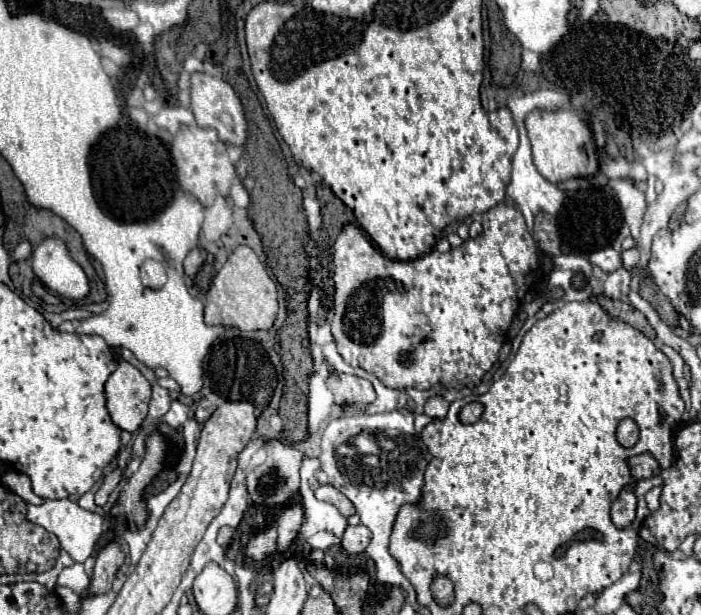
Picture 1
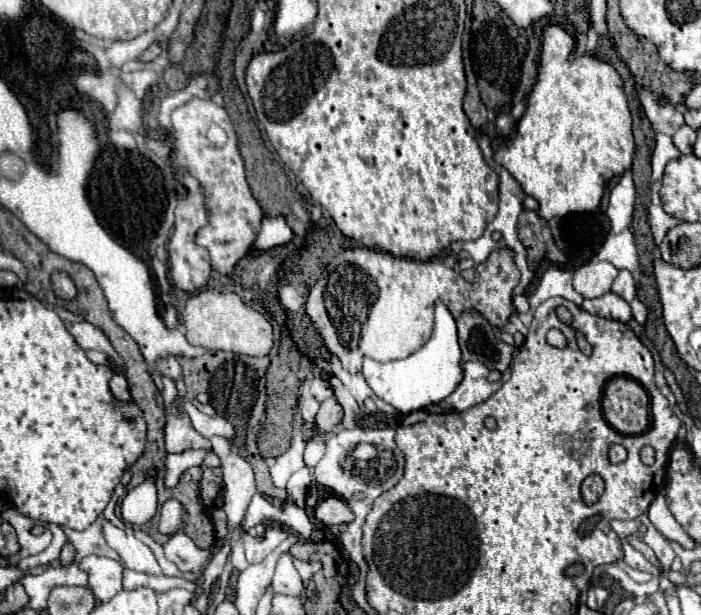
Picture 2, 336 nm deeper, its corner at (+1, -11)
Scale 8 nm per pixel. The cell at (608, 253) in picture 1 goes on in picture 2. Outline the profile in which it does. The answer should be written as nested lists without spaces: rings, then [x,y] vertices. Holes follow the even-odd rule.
[[[590,261],[576,269],[574,273],[574,289],[584,299],[602,297],[610,291],[612,281],[616,279],[618,269],[608,261]]]

